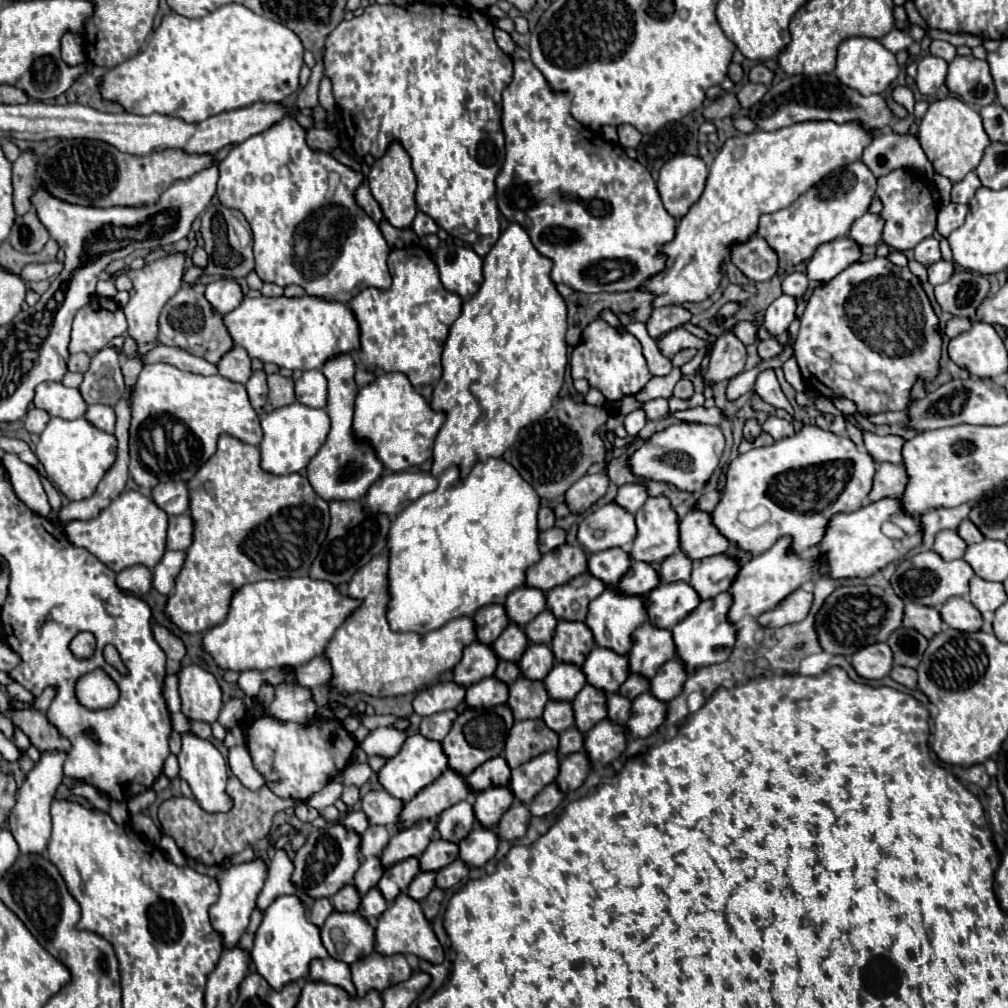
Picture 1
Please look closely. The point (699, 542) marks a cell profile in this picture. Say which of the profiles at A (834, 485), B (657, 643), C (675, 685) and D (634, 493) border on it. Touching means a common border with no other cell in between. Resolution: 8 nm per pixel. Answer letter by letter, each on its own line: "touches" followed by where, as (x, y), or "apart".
A: touches (719, 529)
B: apart
C: apart
D: apart

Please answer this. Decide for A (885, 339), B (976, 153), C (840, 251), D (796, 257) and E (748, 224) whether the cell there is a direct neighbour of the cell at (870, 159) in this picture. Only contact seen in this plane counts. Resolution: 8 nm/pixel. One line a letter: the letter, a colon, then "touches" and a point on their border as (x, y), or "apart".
A: apart
B: touches (926, 155)
C: apart
D: touches (868, 168)
E: touches (867, 145)

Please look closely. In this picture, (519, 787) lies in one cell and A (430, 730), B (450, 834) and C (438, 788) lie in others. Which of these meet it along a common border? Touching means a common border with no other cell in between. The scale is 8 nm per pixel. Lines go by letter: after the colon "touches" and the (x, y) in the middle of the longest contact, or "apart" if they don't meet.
A: apart
B: apart
C: apart

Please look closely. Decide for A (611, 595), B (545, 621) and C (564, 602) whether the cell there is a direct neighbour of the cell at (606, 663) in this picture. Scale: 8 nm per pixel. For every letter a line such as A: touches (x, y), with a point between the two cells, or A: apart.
A: touches (612, 649)
B: apart
C: apart

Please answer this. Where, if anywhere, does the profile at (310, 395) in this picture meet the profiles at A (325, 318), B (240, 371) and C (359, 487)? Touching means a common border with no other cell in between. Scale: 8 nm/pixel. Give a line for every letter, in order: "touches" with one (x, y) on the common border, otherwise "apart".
A: touches (311, 369)
B: apart
C: touches (326, 387)

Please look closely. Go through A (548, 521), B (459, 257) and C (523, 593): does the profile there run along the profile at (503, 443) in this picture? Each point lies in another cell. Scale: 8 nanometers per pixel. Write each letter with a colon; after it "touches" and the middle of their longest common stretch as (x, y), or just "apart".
A: apart
B: touches (481, 282)
C: apart

